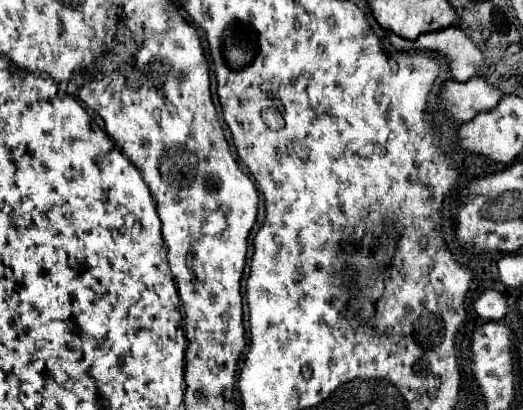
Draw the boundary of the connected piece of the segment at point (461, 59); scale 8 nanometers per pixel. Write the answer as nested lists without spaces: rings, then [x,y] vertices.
[[[458,26],[434,30],[434,34],[420,34],[416,40],[400,38],[394,32],[388,32],[388,38],[398,50],[432,50],[444,54],[450,74],[458,82],[466,82],[480,72],[484,56]]]

